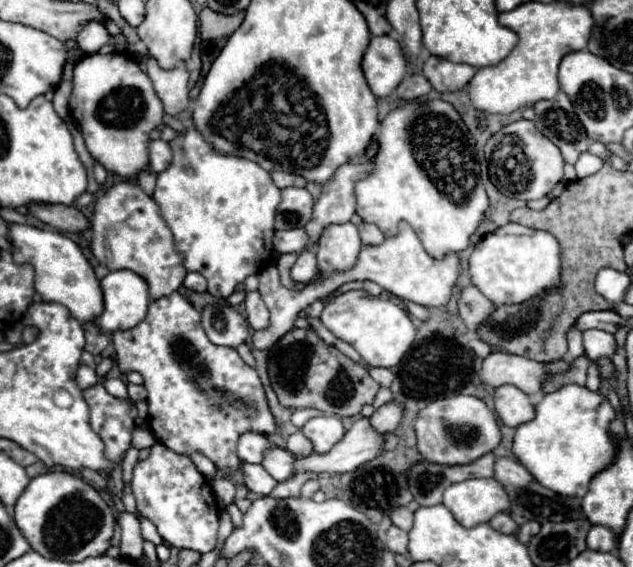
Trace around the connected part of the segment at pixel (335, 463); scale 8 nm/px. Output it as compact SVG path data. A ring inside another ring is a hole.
M361 417L345 433L345 437L327 453L311 453L297 457L293 475L297 473L349 473L375 459L383 451L383 435L369 427L369 419Z

